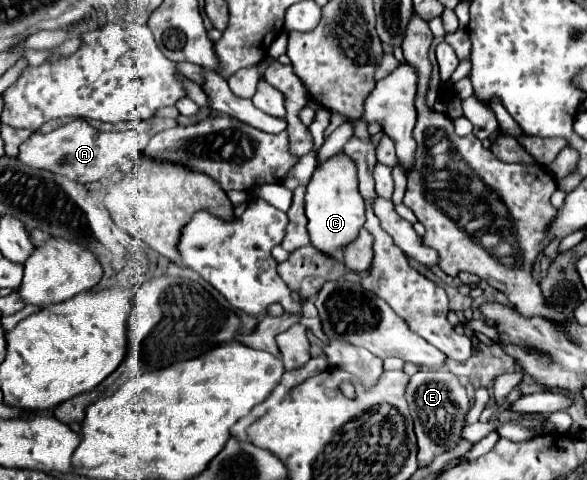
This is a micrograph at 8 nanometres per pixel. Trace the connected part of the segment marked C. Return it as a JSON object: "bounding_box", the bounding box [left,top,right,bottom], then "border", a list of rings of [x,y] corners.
{"bounding_box":[306,152,366,254],"border":[[[338,152],[316,166],[306,190],[306,216],[312,246],[326,254],[336,254],[344,244],[358,236],[358,230],[366,222],[364,198],[358,192],[356,162],[348,154]]]}

